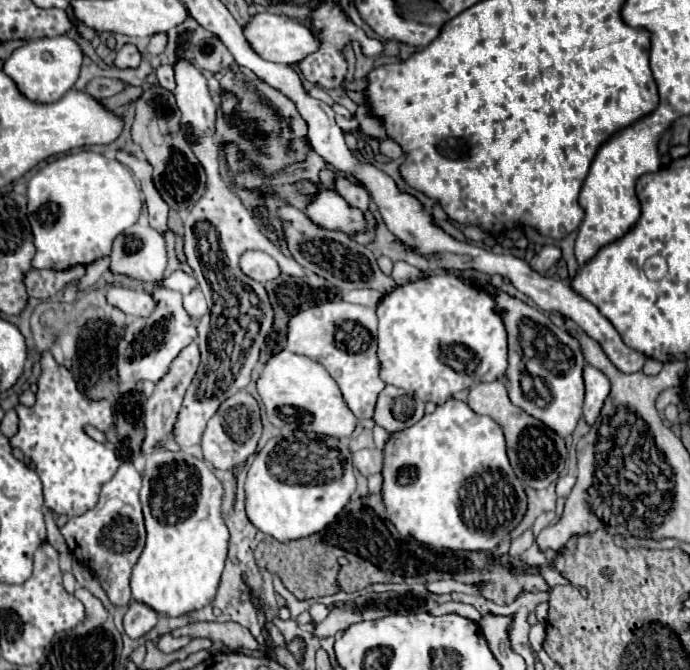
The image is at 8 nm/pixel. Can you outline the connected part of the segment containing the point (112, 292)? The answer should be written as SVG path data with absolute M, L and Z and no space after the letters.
M111 286L105 298L111 306L119 308L127 316L149 316L151 312L151 300L145 292L137 292L123 286Z

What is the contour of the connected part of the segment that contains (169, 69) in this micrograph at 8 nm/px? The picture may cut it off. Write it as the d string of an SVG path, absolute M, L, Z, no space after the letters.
M161 64L155 68L155 74L157 74L157 80L163 88L167 90L173 90L175 88L175 78L173 78L173 66L171 64Z

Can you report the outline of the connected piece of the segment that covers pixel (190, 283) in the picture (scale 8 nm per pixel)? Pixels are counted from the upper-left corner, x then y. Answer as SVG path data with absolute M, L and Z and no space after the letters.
M175 270L167 278L163 278L161 282L157 282L157 286L169 288L169 290L177 290L181 294L189 294L197 286L197 280L195 280L195 276L183 272L183 270Z

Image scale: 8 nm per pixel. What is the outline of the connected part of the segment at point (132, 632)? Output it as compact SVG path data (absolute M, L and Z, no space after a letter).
M137 600L129 602L129 610L127 610L125 620L123 620L127 636L129 638L145 636L157 624L157 618L159 618L159 614L151 606L137 602Z

